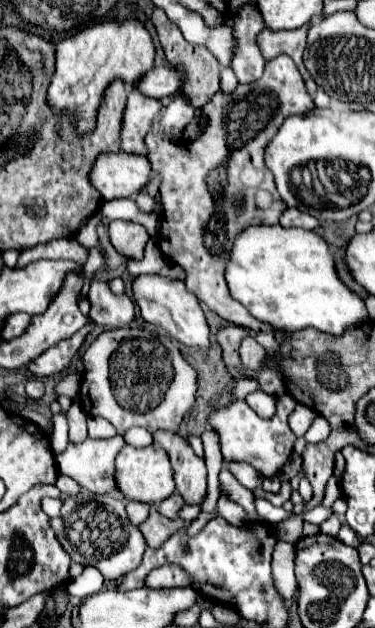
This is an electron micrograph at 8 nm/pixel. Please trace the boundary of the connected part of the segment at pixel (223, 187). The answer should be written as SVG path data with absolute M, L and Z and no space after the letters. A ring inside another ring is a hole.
M279 54L265 62L265 72L259 80L239 84L231 94L219 90L203 106L205 124L197 140L173 144L163 140L155 130L145 136L147 160L151 162L151 170L161 176L161 252L185 270L187 290L195 294L199 302L205 302L207 308L223 320L255 332L269 332L271 326L251 318L245 306L229 296L223 272L235 234L253 224L279 224L279 214L287 204L279 198L271 174L265 172L263 148L277 134L287 116L305 114L313 108L315 104L305 90L295 62L291 62L287 54ZM245 164L265 172L259 186L247 188L241 182L241 170ZM259 190L273 196L273 202L267 208L255 204Z

